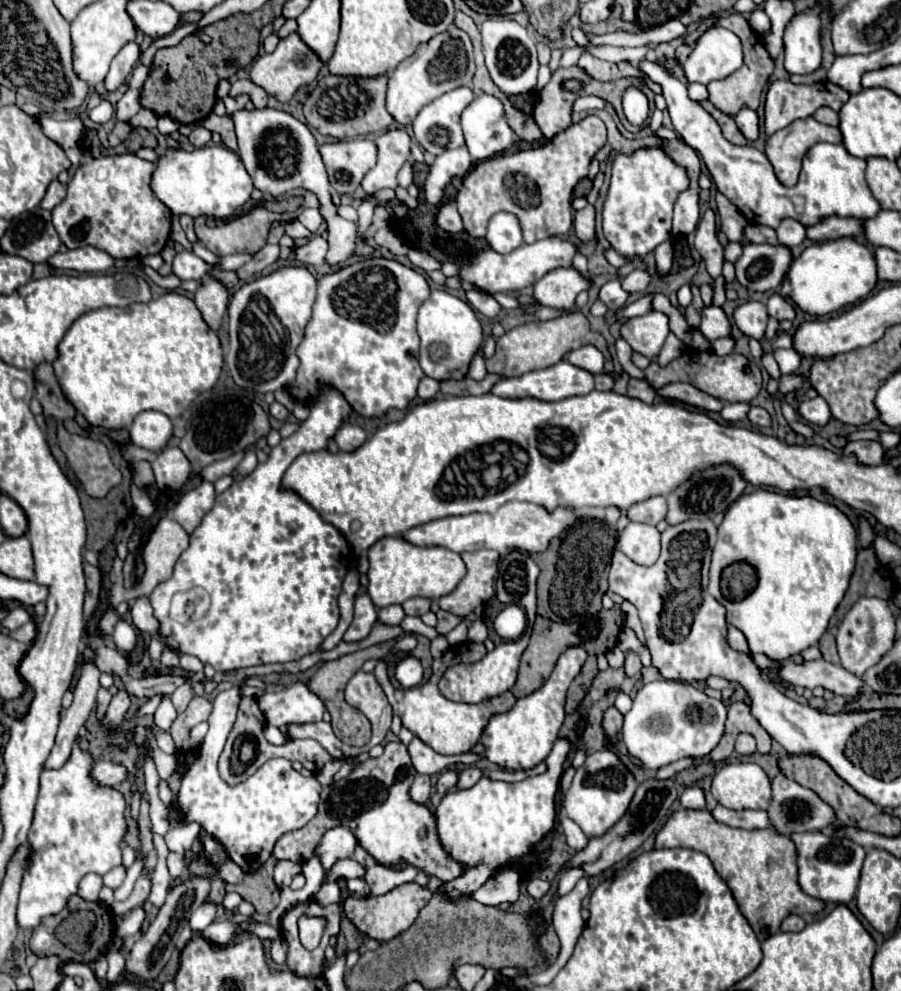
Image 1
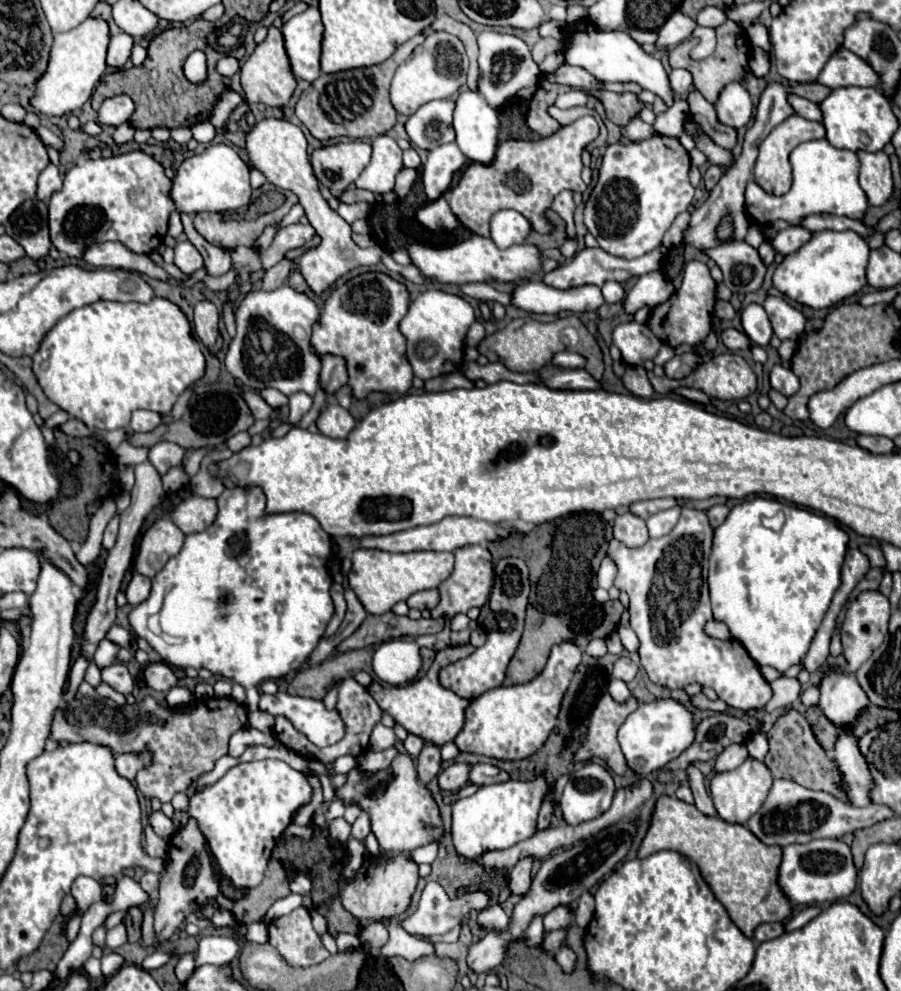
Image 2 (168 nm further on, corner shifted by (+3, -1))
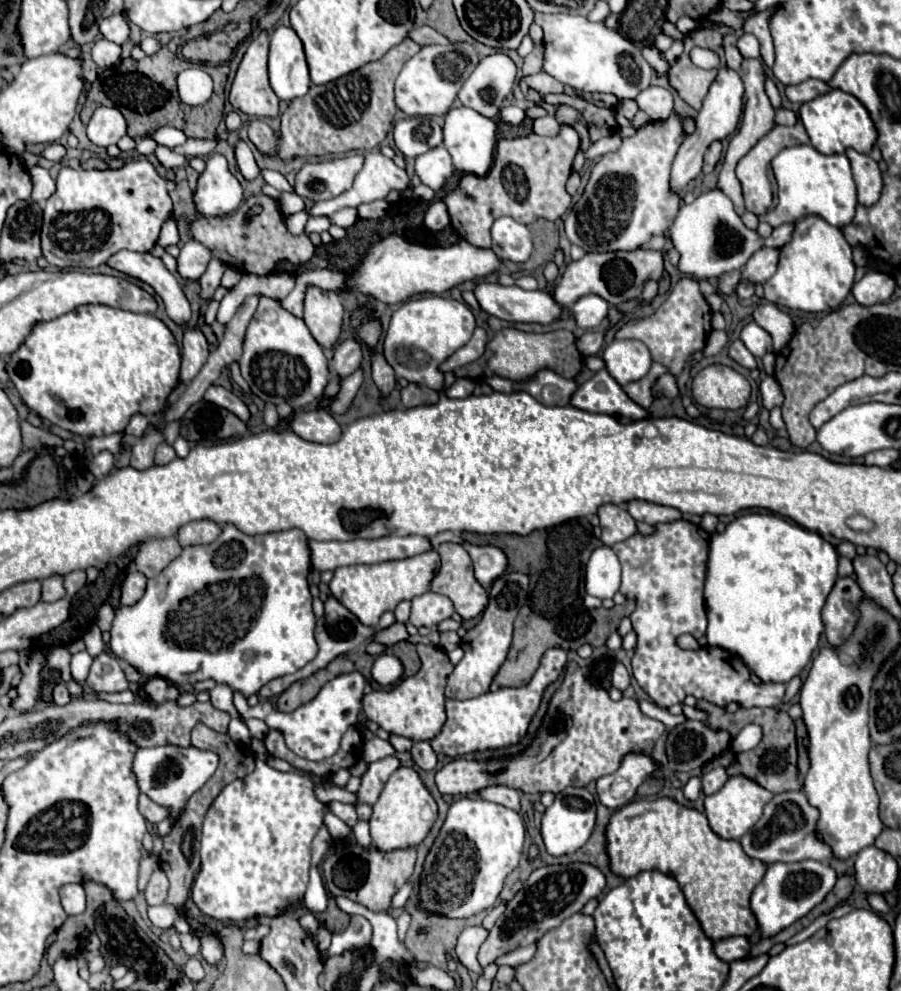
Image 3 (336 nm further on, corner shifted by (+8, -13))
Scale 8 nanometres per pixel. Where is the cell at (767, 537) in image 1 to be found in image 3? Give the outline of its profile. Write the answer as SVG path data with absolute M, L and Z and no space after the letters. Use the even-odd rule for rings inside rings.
M743 514L723 534L711 536L704 599L709 616L707 642L743 658L749 672L763 682L789 682L799 676L823 632L821 610L837 580L837 552L817 532L775 514Z

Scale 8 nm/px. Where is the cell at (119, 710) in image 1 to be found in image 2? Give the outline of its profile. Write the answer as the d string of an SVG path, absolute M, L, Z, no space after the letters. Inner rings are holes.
M116 662L114 666L108 666L106 670L102 670L102 680L106 684L110 684L114 690L118 690L120 694L128 696L132 694L132 688L134 688L134 680L128 672L128 668L120 662Z

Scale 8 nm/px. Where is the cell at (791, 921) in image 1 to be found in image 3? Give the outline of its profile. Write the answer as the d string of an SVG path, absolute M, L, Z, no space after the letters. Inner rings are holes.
M735 936L735 938L723 938L723 940L715 940L713 942L713 950L717 954L717 958L721 958L723 962L733 962L739 960L743 956L747 956L751 944L747 938L743 936Z

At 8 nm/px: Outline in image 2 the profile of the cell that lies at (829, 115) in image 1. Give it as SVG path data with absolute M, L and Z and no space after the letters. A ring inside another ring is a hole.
M790 96L788 100L790 100L790 104L792 104L792 108L796 110L798 116L802 116L806 120L814 120L814 122L822 122L824 120L822 118L822 110L820 110L818 104L814 104L814 102L806 100L806 98L800 98L800 96Z

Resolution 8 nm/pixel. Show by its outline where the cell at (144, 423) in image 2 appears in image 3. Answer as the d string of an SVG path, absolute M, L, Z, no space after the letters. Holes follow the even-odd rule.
M135 414L135 416L129 420L129 424L127 424L127 428L125 428L125 434L129 434L129 436L139 436L139 432L143 432L143 428L147 428L147 424L149 424L149 418L147 418L147 416Z

